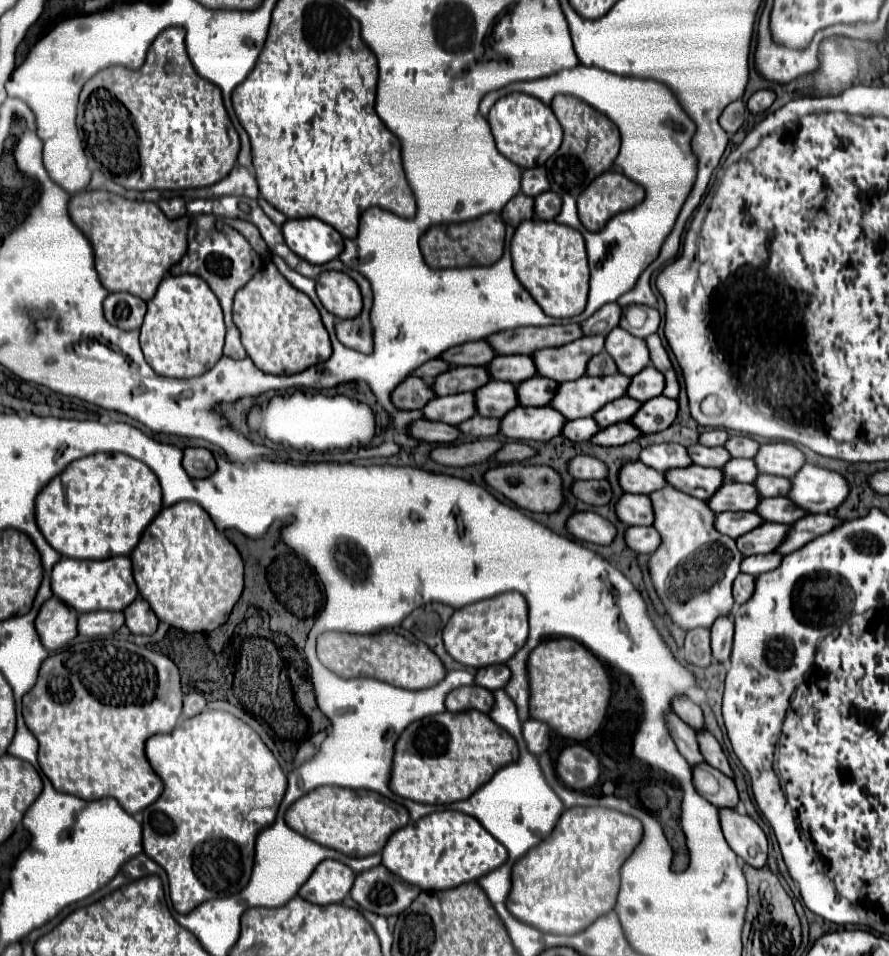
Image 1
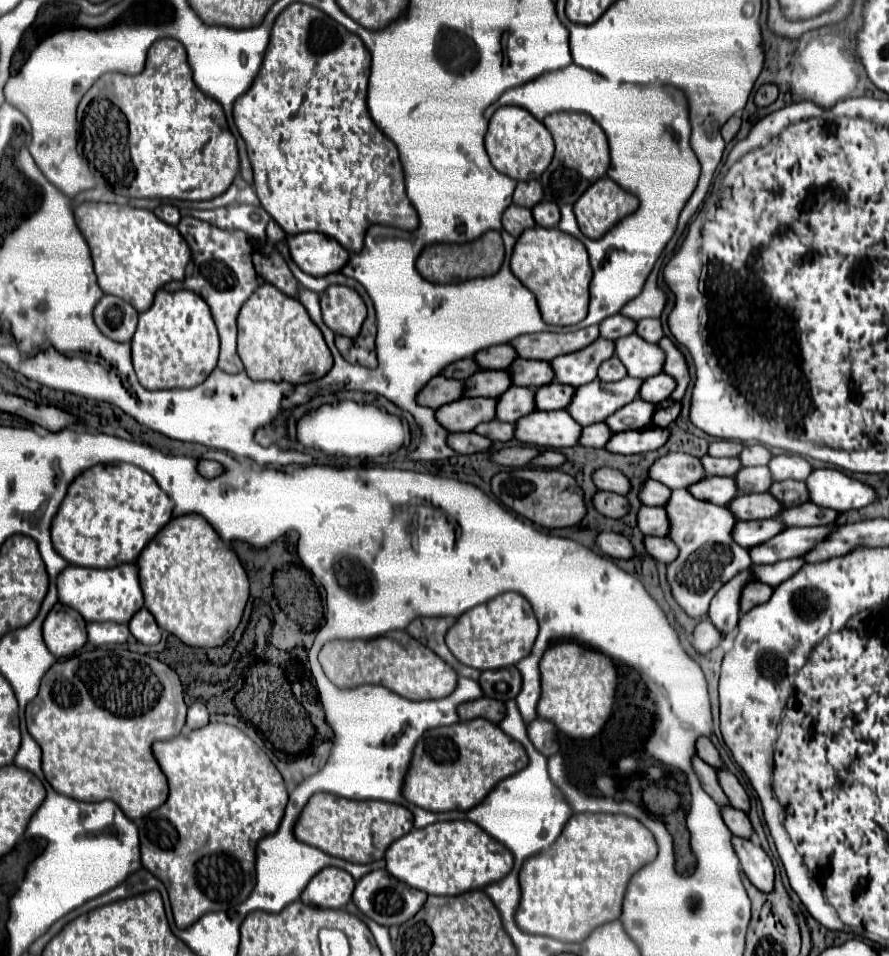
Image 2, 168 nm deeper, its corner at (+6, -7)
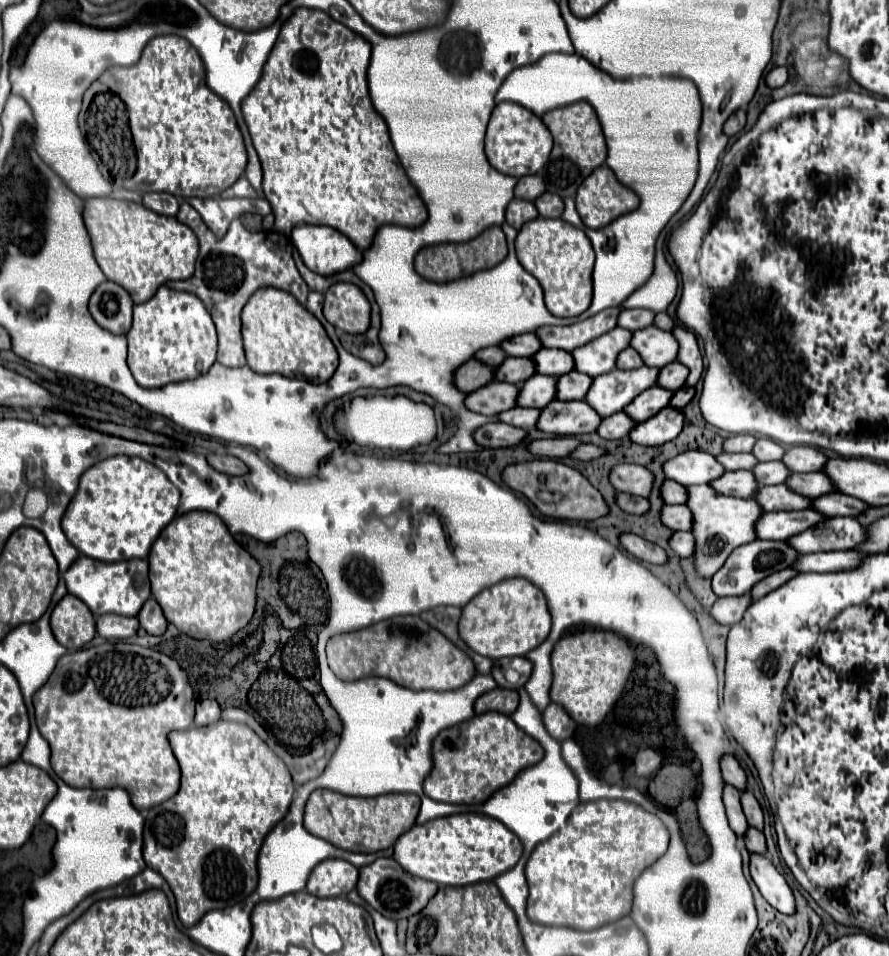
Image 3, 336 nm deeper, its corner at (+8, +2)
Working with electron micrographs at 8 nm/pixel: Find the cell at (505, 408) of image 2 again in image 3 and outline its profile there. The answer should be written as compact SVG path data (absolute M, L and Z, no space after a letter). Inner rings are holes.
M533 375L523 385L519 385L517 405L519 407L535 407L543 409L551 399L555 399L555 377Z

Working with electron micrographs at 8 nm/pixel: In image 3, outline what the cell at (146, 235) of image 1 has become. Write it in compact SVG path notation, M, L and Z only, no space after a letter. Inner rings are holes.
M93 197L85 201L83 221L101 271L109 281L121 285L131 295L133 303L151 299L165 281L193 275L199 243L195 233L175 217L161 217L145 205L131 201Z

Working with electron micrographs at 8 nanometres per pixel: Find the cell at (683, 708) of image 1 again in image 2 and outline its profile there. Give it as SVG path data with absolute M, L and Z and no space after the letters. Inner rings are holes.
M699 738L697 740L697 756L701 756L701 760L705 760L715 770L725 768L725 764L723 764L723 760L719 756L719 750L711 744L709 738Z

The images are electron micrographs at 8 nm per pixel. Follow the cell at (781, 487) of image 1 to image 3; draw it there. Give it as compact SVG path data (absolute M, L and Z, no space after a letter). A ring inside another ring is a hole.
M817 471L817 473L791 473L787 477L785 485L791 491L801 493L803 497L809 497L809 499L815 499L819 495L825 495L825 493L833 491L831 481L821 471Z

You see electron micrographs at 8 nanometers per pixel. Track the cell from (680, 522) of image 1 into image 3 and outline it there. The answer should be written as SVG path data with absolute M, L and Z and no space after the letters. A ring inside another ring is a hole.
M691 485L687 487L687 503L693 513L691 535L695 537L695 553L691 555L697 577L709 579L717 573L733 549L751 543L755 539L755 519L759 519L761 507L755 499L739 499L715 493L709 485Z

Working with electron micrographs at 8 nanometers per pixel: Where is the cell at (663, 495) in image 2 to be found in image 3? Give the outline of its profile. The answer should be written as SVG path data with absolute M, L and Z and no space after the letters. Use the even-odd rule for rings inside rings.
M665 479L663 485L661 485L661 495L663 495L663 501L665 503L685 503L687 501L687 491L683 485L671 481L671 479Z

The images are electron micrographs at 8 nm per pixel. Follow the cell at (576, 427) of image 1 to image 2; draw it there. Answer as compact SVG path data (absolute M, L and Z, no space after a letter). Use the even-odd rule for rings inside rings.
M599 422L599 424L591 424L591 426L583 428L579 444L591 446L591 448L605 448L605 444L609 442L611 436L613 436L613 432L609 430L609 426L605 422Z

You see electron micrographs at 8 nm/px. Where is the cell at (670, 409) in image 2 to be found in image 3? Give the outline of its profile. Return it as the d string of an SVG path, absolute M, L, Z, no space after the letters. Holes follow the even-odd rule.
M681 387L681 389L677 389L677 391L673 393L669 405L675 407L675 409L683 409L683 407L691 401L693 395L695 395L695 389L691 389L691 387Z

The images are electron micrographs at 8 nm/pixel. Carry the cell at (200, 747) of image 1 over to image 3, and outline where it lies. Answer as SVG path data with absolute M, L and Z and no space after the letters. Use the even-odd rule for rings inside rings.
M219 719L207 727L191 727L185 731L171 731L169 733L169 745L173 749L173 755L181 767L181 787L177 791L177 795L173 795L169 801L151 807L145 813L145 829L143 829L143 859L147 863L147 867L151 867L153 871L161 873L165 877L165 881L169 883L175 901L177 901L177 915L181 919L181 923L185 927L195 925L207 911L211 909L223 909L223 907L231 907L237 905L241 901L247 899L247 895L251 891L255 891L257 887L257 853L261 849L261 843L265 839L265 835L275 827L275 823L279 823L283 819L283 815L287 813L287 807L291 805L295 787L291 781L291 775L285 767L285 763L267 747L267 743L263 743L263 739L259 739L259 735L255 735L255 731L243 723L235 723L235 721L225 721Z

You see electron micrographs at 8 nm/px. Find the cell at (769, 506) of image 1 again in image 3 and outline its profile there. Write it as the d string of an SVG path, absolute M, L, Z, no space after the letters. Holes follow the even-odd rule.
M827 493L821 495L819 499L811 501L811 509L827 515L827 517L835 517L835 515L849 515L849 517L857 517L861 511L867 509L867 503L859 501L859 499L851 499L849 495L839 495L835 493Z

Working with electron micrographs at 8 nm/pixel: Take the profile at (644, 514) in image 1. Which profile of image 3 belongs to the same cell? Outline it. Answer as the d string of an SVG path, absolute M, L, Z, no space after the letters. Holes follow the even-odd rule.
M663 505L661 521L671 531L689 531L691 511L687 511L685 505Z

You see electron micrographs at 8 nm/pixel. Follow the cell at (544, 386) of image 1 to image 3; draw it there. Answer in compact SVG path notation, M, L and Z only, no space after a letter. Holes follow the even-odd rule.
M569 371L567 375L561 375L557 379L557 391L555 397L561 401L573 401L573 399L583 399L583 395L587 393L591 385L591 377L577 373L577 371Z

